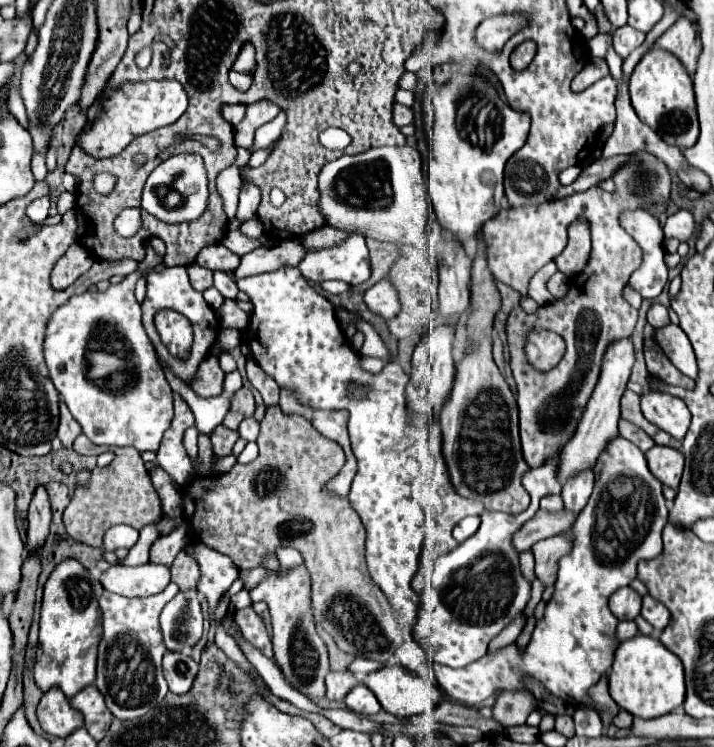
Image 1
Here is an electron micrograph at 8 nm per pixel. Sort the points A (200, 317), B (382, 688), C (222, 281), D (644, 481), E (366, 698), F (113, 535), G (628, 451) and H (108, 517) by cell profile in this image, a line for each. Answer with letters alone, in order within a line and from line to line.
A
B
C
D G
E
F
H

